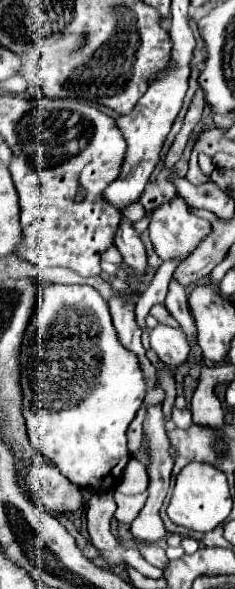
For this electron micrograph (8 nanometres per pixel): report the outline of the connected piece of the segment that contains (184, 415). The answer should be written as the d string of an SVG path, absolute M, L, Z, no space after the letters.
M173 407L173 417L171 417L173 421L175 421L175 425L179 427L179 429L189 429L191 425L193 425L193 421L191 421L191 411L189 409L177 409L177 407Z

